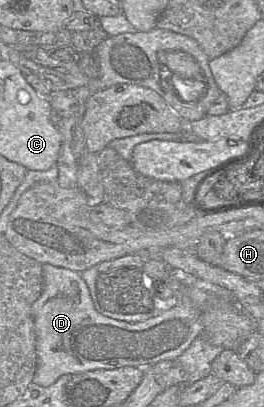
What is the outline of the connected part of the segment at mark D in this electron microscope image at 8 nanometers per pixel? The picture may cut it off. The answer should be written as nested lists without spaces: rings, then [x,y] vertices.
[[[42,264],[43,288],[39,298],[32,305],[35,325],[35,347],[37,354],[33,382],[48,387],[62,375],[78,374],[98,369],[116,369],[131,366],[141,369],[154,366],[164,360],[178,358],[200,335],[204,333],[201,312],[187,297],[182,297],[173,308],[143,322],[119,321],[100,314],[94,306],[89,288],[79,272]]]

